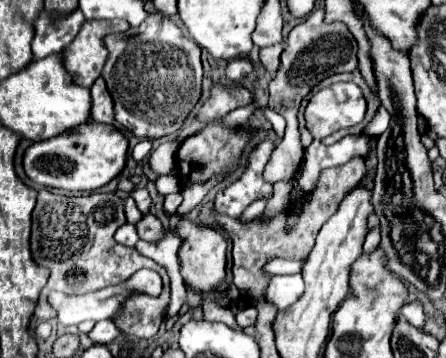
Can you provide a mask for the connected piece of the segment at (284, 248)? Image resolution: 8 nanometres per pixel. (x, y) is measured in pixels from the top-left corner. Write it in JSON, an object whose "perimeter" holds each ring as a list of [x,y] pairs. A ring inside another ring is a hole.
{"perimeter":[[[352,158],[348,164],[340,168],[328,168],[322,172],[318,186],[312,190],[310,202],[304,204],[304,210],[300,214],[300,220],[292,232],[286,232],[286,216],[276,216],[270,224],[262,226],[256,220],[250,224],[240,224],[236,218],[224,216],[212,208],[212,218],[216,220],[218,228],[224,228],[232,238],[232,282],[240,288],[242,296],[260,296],[264,290],[264,284],[268,284],[268,278],[262,272],[262,266],[270,258],[290,258],[290,260],[304,260],[308,252],[312,250],[312,244],[316,240],[318,230],[322,224],[336,212],[340,200],[348,190],[352,190],[358,180],[364,176],[364,158]]]}

